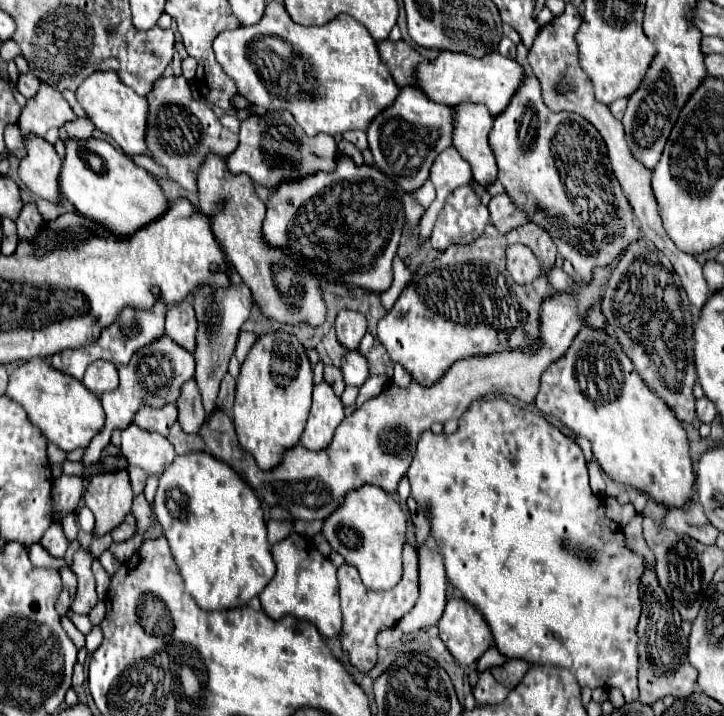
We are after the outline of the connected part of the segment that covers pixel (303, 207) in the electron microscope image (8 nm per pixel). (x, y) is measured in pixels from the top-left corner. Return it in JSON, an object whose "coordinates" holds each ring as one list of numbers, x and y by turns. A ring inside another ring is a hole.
{"coordinates":[[339,154,335,158,335,170,333,172,315,172,309,174,305,178,297,178,297,180,281,180,275,188,269,190,269,198,267,198,267,216,263,222,263,240,269,248,279,248,283,250,289,260,297,262,299,266,305,266,313,276,319,276,319,282,329,282,329,284,351,284,351,286,365,286,369,290,387,290,391,286,391,260,397,252,399,240,403,236,403,206,401,200,397,196,397,184,393,180,389,180,387,176,383,176,383,172,379,172,373,166,357,166,349,156]]}

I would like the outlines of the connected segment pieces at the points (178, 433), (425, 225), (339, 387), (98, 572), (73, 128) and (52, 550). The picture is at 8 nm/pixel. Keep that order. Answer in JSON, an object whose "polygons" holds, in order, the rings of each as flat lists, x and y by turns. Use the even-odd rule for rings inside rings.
{"polygons":[[[177,422,173,424,173,428,171,428,171,432,169,432,167,438,173,442,177,454,187,454,187,452,201,452,201,450,205,450,203,438,201,438,201,436,185,434,185,432,179,428]],[[447,148,445,152,441,152,435,158,435,164,431,166,429,180,437,188,437,198,429,206,429,210,425,212,425,216,421,218,421,240,425,240,425,238,431,236,435,218,437,218,439,210,445,204,445,196,451,194,455,188,459,188,463,184,469,184,469,180,471,180,471,168,459,156,459,152,455,148]],[[325,366,325,382,329,382,333,386,337,396,343,394,345,382,343,382,343,374,341,374,341,370,337,366]],[[99,560,93,562,93,574,95,574,95,580,97,580,97,594,99,594,99,600,103,602,105,596,107,596,107,588,109,588,109,574,101,568]],[[75,118,71,124,65,124,69,138,89,138,95,130,95,124,89,118]],[[53,522,51,528,47,528,47,532,41,538,41,546,45,546,49,550,49,554,55,556,55,558,63,558,65,556,69,540,67,540,67,536,63,532,61,522]]]}

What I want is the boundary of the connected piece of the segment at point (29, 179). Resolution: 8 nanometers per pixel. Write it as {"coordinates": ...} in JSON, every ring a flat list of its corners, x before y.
{"coordinates":[[27,134,23,136,25,156,19,160,19,178,21,182,37,196,47,200,59,198,59,168,61,158,57,156,53,144,45,138]]}

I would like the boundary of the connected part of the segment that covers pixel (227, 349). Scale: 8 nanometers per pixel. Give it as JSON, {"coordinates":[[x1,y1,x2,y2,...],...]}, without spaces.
{"coordinates":[[235,270,231,272,231,280,235,282,231,290,205,286,193,296,193,306,199,318,199,334,197,334,197,350,195,350,195,360,197,360,195,378,203,396,203,406,205,406,207,416,217,408,215,398,217,398,221,378,227,374,227,364,229,364,229,358,233,356,239,328,249,318,249,312,253,306,251,290,243,284,243,280,239,278]]}

